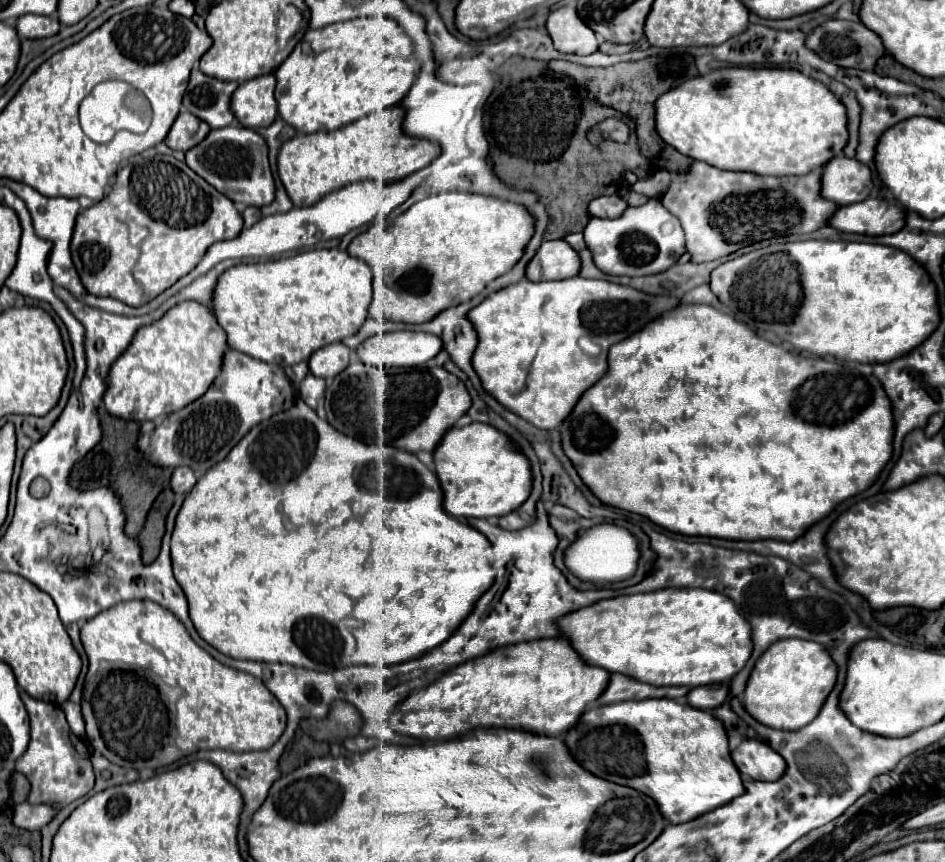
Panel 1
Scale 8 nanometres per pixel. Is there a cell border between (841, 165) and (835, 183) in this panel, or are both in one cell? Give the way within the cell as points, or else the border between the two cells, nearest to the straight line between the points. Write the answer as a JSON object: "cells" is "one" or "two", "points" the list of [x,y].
{"cells":"one","points":[[838,174]]}

